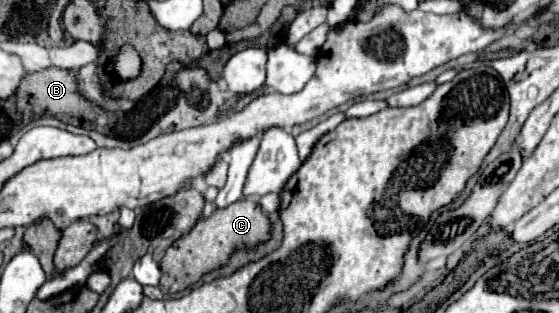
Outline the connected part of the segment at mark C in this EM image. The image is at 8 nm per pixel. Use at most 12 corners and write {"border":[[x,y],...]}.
{"border":[[239,200],[199,220],[161,258],[161,290],[185,290],[271,238]]}

